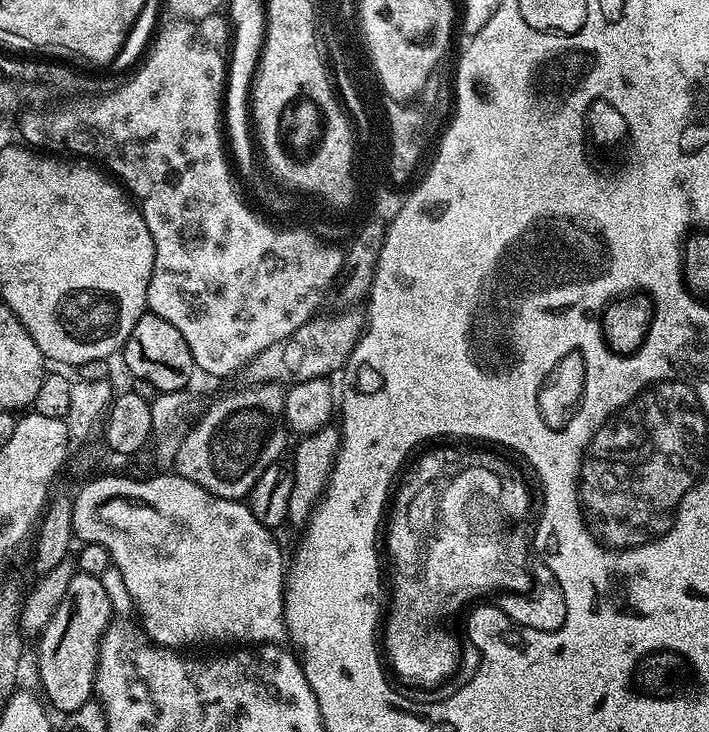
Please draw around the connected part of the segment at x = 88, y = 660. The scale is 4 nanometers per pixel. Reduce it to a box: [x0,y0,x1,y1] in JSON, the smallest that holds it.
[36,571,114,714]

